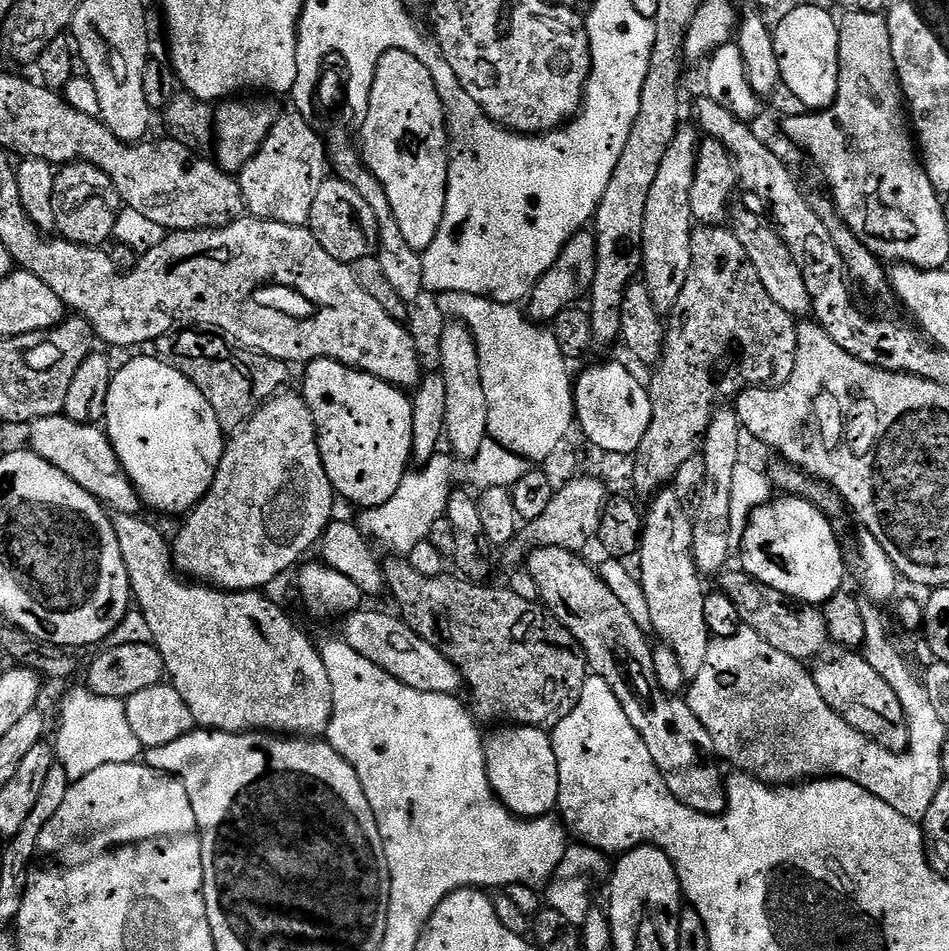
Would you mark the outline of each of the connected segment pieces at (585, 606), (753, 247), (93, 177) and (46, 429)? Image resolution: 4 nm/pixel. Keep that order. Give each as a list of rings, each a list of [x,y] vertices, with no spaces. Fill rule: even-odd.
[[[536,546],[528,556],[526,571],[538,586],[539,603],[570,630],[580,643],[589,669],[610,686],[622,710],[626,710],[630,726],[634,726],[642,742],[646,742],[646,750],[650,750],[650,758],[654,766],[658,766],[670,794],[696,812],[717,815],[725,807],[726,788],[719,770],[712,765],[712,739],[706,734],[706,726],[698,722],[687,699],[670,698],[664,692],[655,677],[653,645],[648,644],[646,632],[639,628],[614,590],[606,586],[599,571],[591,568],[582,557],[562,546]]]
[[[744,208],[735,212],[736,209],[730,216],[730,221],[732,220],[730,230],[736,235],[738,242],[742,242],[742,250],[746,250],[746,258],[750,258],[754,270],[758,270],[758,278],[762,282],[762,286],[766,286],[766,294],[770,294],[770,298],[774,298],[774,302],[778,302],[778,306],[782,306],[782,310],[786,310],[789,316],[793,318],[807,317],[812,310],[810,290],[806,290],[802,270],[798,270],[780,233],[765,217],[764,221],[762,217],[755,216],[754,213],[747,212]]]
[[[73,162],[61,165],[57,169],[51,205],[54,211],[55,231],[61,239],[88,247],[101,247],[115,233],[122,201],[106,174],[92,164]]]
[[[61,414],[31,421],[28,430],[28,440],[32,443],[29,444],[31,451],[37,452],[43,460],[62,470],[62,474],[78,482],[78,486],[82,486],[82,490],[86,490],[93,498],[115,513],[136,514],[141,511],[140,493],[132,485],[132,479],[124,473],[118,454],[108,441],[108,433],[103,427],[95,424],[79,424]]]

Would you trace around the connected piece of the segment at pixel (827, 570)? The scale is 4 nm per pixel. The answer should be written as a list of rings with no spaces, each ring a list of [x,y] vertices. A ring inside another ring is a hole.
[[[781,495],[752,511],[738,540],[739,567],[766,586],[774,586],[797,602],[821,605],[841,591],[844,580],[844,552],[836,541],[833,521],[808,500]]]

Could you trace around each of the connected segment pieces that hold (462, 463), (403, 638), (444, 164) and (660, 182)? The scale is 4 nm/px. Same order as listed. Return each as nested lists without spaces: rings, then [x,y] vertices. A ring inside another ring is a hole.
[[[488,436],[484,438],[481,449],[472,460],[445,453],[437,452],[424,466],[405,473],[394,496],[382,506],[361,511],[358,526],[365,536],[375,543],[378,541],[390,548],[388,550],[393,553],[406,554],[417,545],[417,542],[427,539],[435,529],[437,522],[445,517],[448,500],[456,485],[472,486],[468,484],[478,482],[478,488],[482,490],[510,488],[516,484],[518,478],[522,478],[530,471],[529,461],[506,450],[500,443]]]
[[[357,610],[345,619],[348,620],[342,633],[345,644],[358,650],[362,658],[374,662],[374,666],[386,670],[386,674],[398,678],[398,682],[414,690],[437,692],[447,696],[456,696],[459,688],[461,691],[462,681],[458,666],[454,666],[454,662],[450,662],[450,658],[442,655],[437,648],[430,646],[430,642],[426,642],[426,638],[417,634],[399,615],[364,611]]]
[[[392,48],[389,52],[383,52],[376,64],[376,72],[372,76],[372,89],[370,90],[368,107],[364,109],[362,119],[364,119],[364,125],[360,128],[358,148],[362,153],[364,164],[374,174],[374,178],[378,178],[382,190],[386,190],[386,198],[390,202],[390,210],[398,222],[398,230],[402,230],[402,238],[406,238],[406,242],[411,248],[417,250],[428,248],[440,225],[440,218],[444,209],[444,194],[448,180],[448,125],[444,123],[444,107],[438,98],[438,90],[434,86],[434,78],[430,78],[430,70],[426,70],[426,66],[422,66],[422,62],[418,62],[418,58],[414,58],[414,54],[410,54],[406,50]]]
[[[677,127],[676,134],[662,154],[658,174],[646,198],[646,214],[642,222],[642,283],[648,289],[656,311],[671,313],[678,302],[678,294],[684,285],[690,262],[690,238],[694,231],[694,217],[690,206],[690,186],[696,173],[696,149],[698,132],[695,127]]]

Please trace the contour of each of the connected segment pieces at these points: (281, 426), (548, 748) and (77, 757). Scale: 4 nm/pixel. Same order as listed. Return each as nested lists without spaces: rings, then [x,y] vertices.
[[[287,390],[281,391],[279,394],[263,401],[260,407],[252,413],[252,417],[243,426],[231,433],[230,439],[225,443],[222,462],[218,466],[214,482],[208,488],[208,493],[204,495],[203,500],[195,508],[187,513],[188,524],[181,526],[180,533],[176,537],[171,537],[172,566],[181,577],[191,578],[193,581],[226,592],[250,592],[267,589],[267,584],[274,583],[283,572],[290,571],[292,567],[295,569],[305,559],[303,556],[311,548],[313,551],[319,545],[320,537],[324,535],[328,525],[334,519],[332,511],[335,510],[336,504],[338,505],[338,497],[336,491],[332,488],[330,478],[326,474],[326,466],[322,462],[320,444],[316,440],[316,423],[312,417],[312,411],[308,408],[308,403],[304,401],[303,395],[296,393],[295,396],[294,393],[287,392]]]
[[[507,725],[484,740],[484,761],[492,791],[521,819],[549,815],[557,807],[558,766],[551,735],[537,725]]]
[[[84,686],[65,698],[60,708],[60,729],[54,739],[54,751],[69,781],[86,778],[90,770],[98,770],[103,764],[133,763],[141,755],[142,746],[134,738],[134,730],[130,730],[130,718],[126,718],[124,706],[125,701],[102,698]]]

